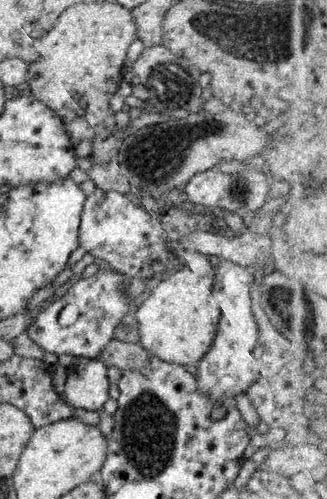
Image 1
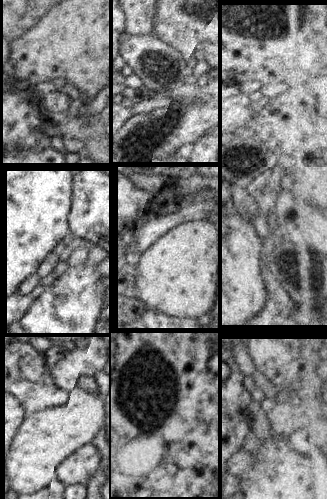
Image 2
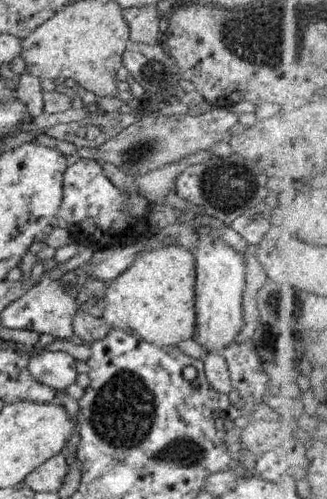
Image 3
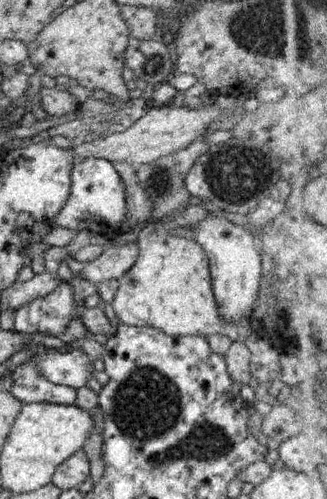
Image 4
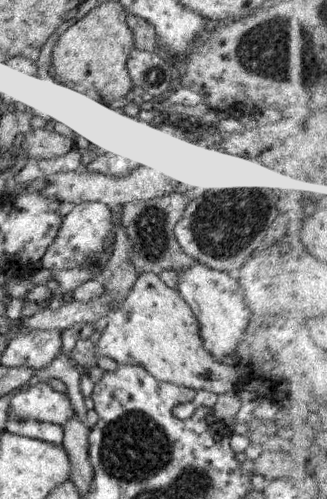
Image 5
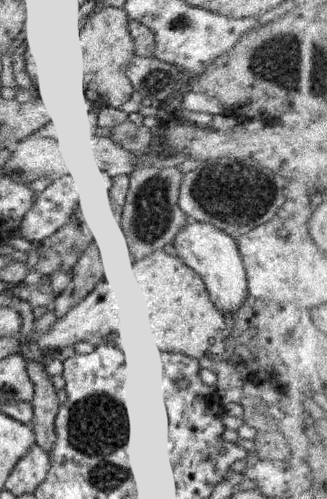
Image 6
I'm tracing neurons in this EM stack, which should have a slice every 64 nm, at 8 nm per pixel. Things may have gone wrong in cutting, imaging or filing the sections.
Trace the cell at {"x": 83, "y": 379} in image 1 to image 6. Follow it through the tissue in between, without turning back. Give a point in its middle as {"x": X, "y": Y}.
{"x": 5, "y": 381}

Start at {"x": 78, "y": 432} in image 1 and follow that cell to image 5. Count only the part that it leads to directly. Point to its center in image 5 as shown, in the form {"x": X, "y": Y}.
{"x": 27, "y": 470}

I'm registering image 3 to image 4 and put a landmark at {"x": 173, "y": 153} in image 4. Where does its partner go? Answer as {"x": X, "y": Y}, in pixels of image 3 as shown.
{"x": 165, "y": 160}

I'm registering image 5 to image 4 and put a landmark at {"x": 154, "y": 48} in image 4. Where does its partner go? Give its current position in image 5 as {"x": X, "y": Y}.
{"x": 159, "y": 60}

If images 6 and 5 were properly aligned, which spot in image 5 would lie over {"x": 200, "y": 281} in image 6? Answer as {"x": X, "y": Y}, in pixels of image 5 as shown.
{"x": 192, "y": 319}

